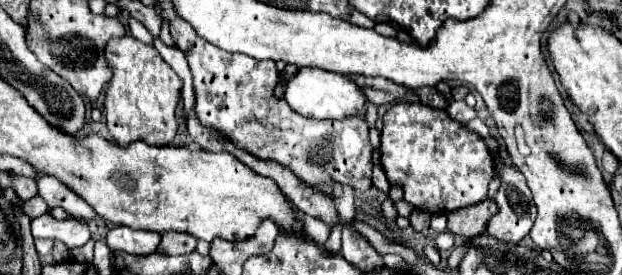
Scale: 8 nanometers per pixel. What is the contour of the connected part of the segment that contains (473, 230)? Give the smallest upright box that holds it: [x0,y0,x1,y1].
[448,200,498,238]

